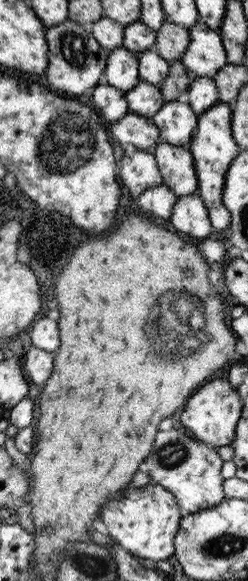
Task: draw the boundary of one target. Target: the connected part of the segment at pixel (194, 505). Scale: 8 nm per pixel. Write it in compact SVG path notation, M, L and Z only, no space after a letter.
M176 429L155 434L153 450L147 456L145 464L150 482L171 492L182 513L195 513L212 508L226 498L222 489L224 479L220 473L222 460L217 451Z

